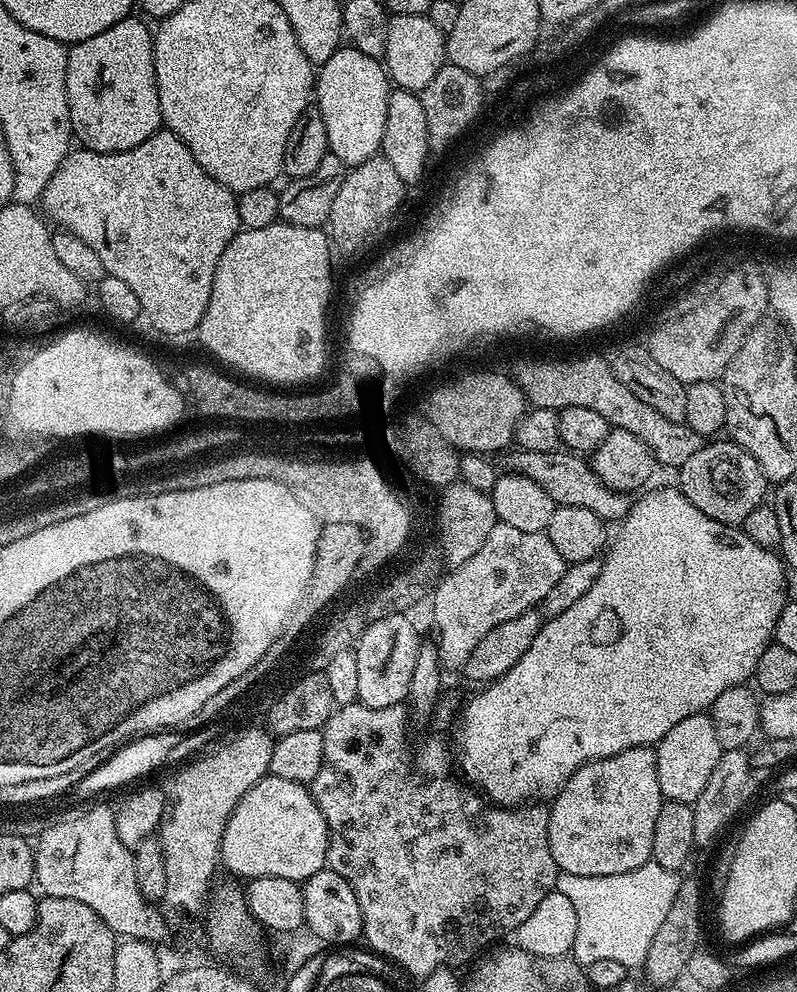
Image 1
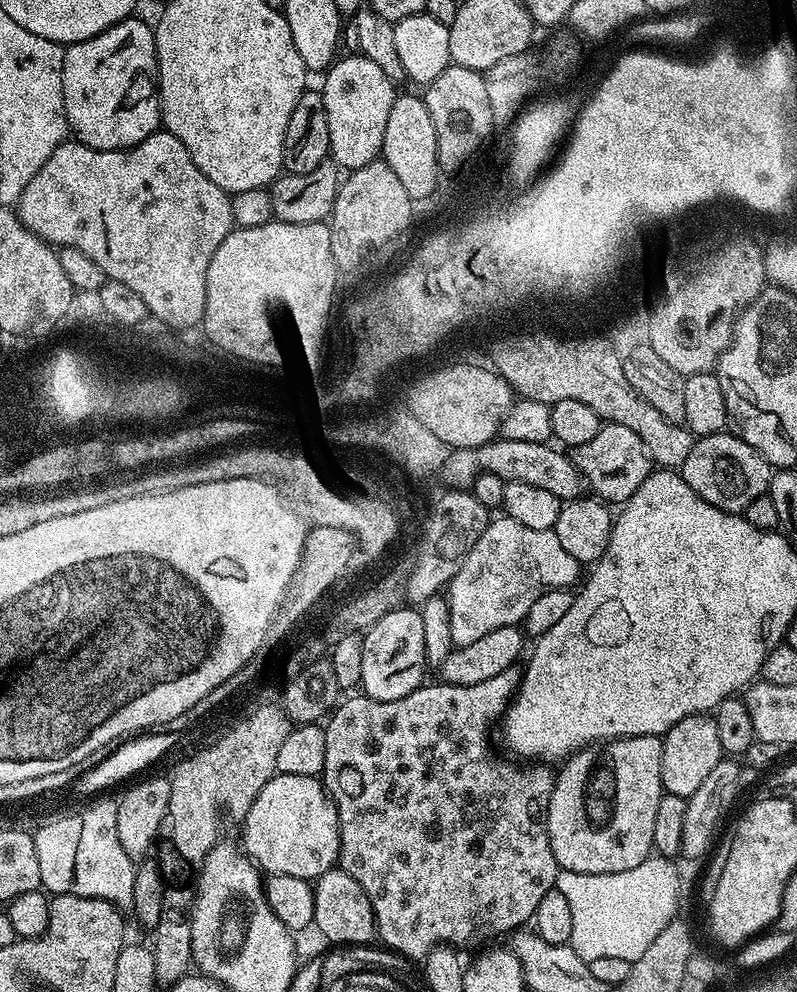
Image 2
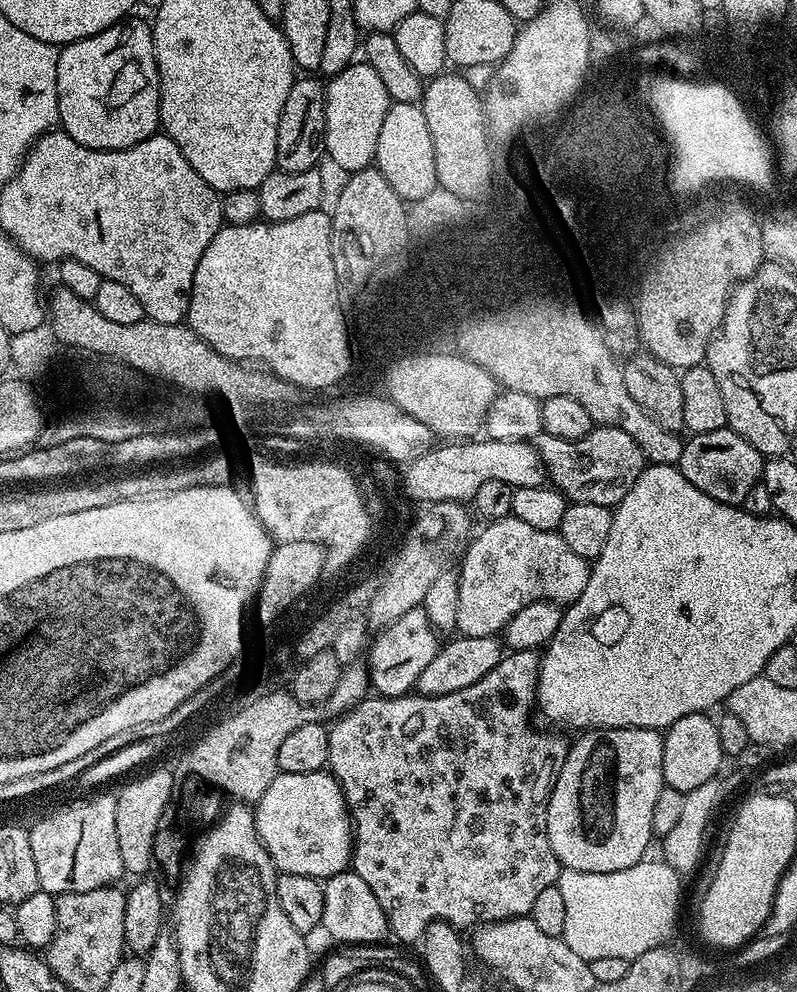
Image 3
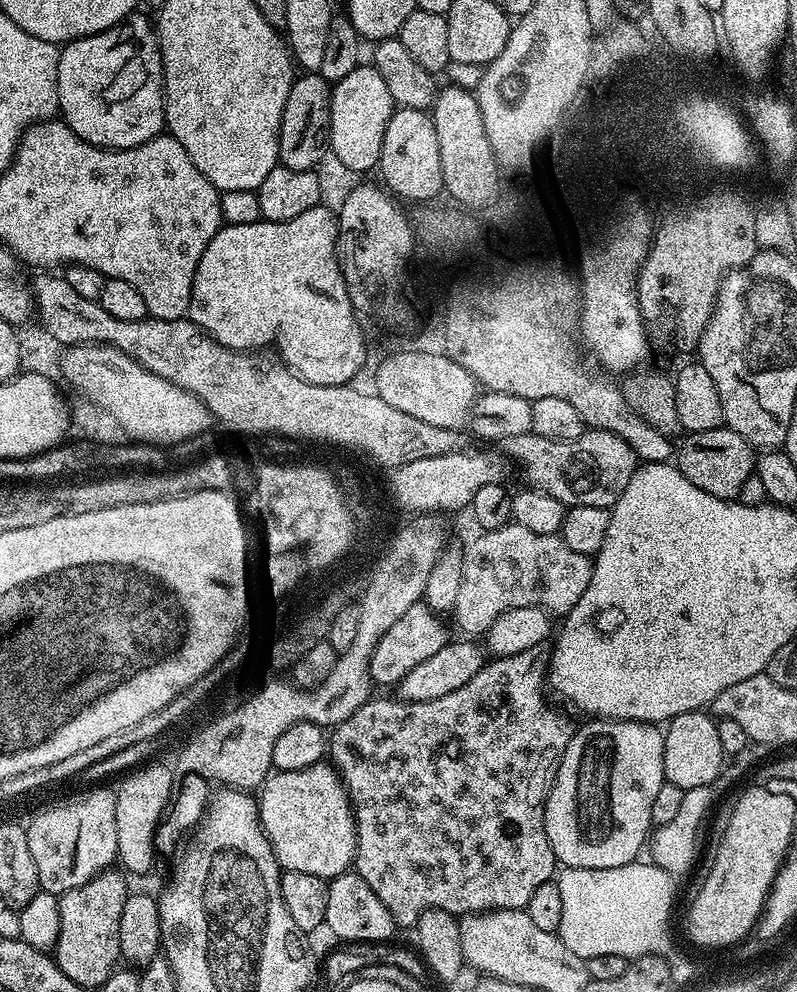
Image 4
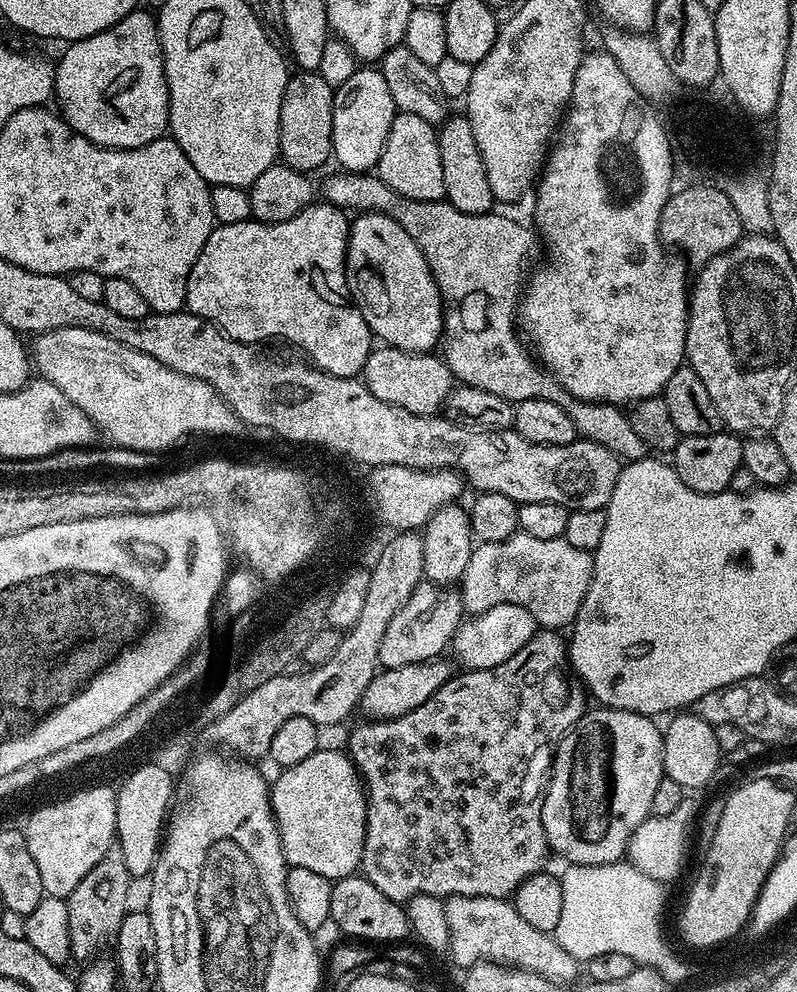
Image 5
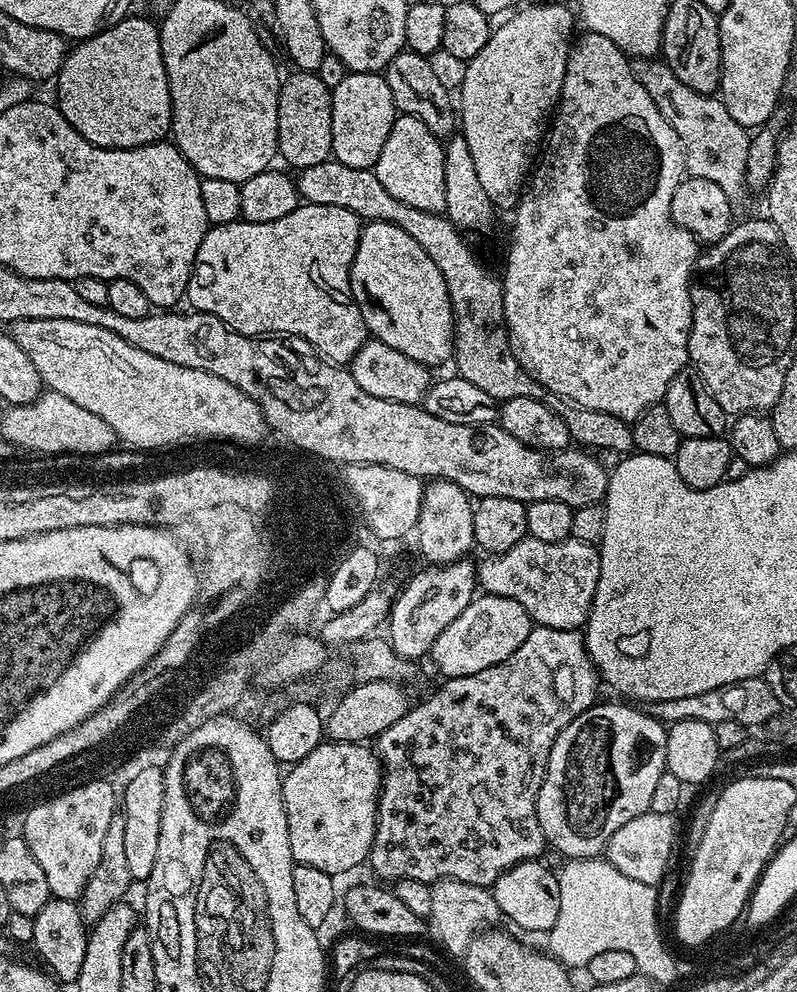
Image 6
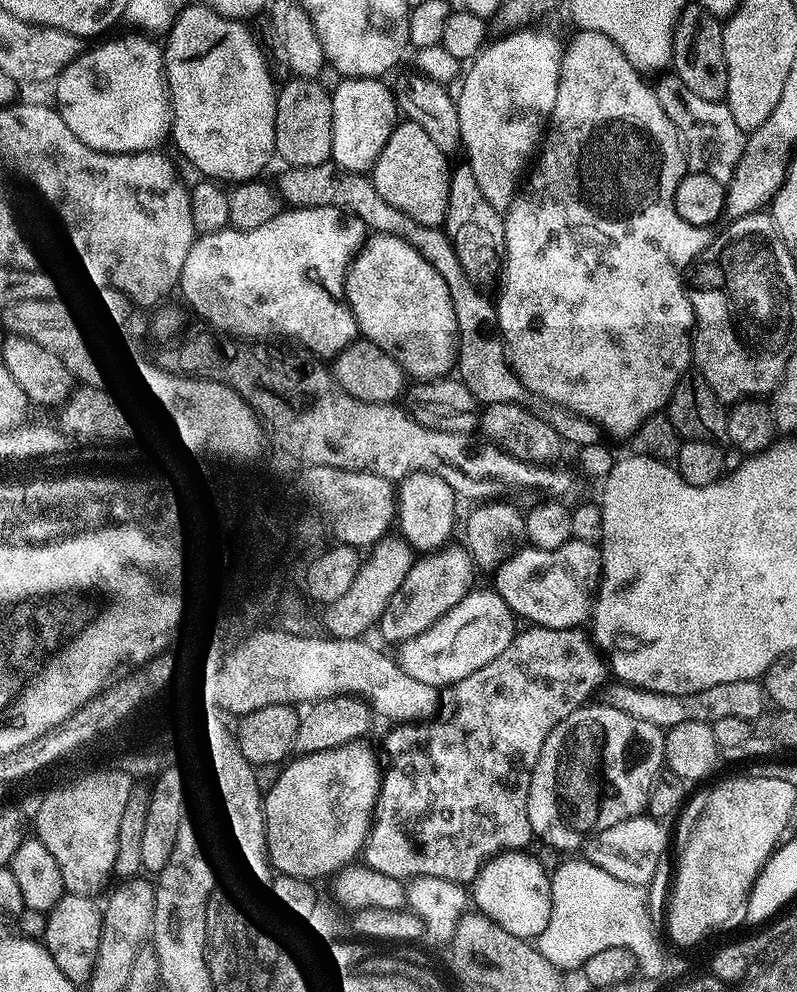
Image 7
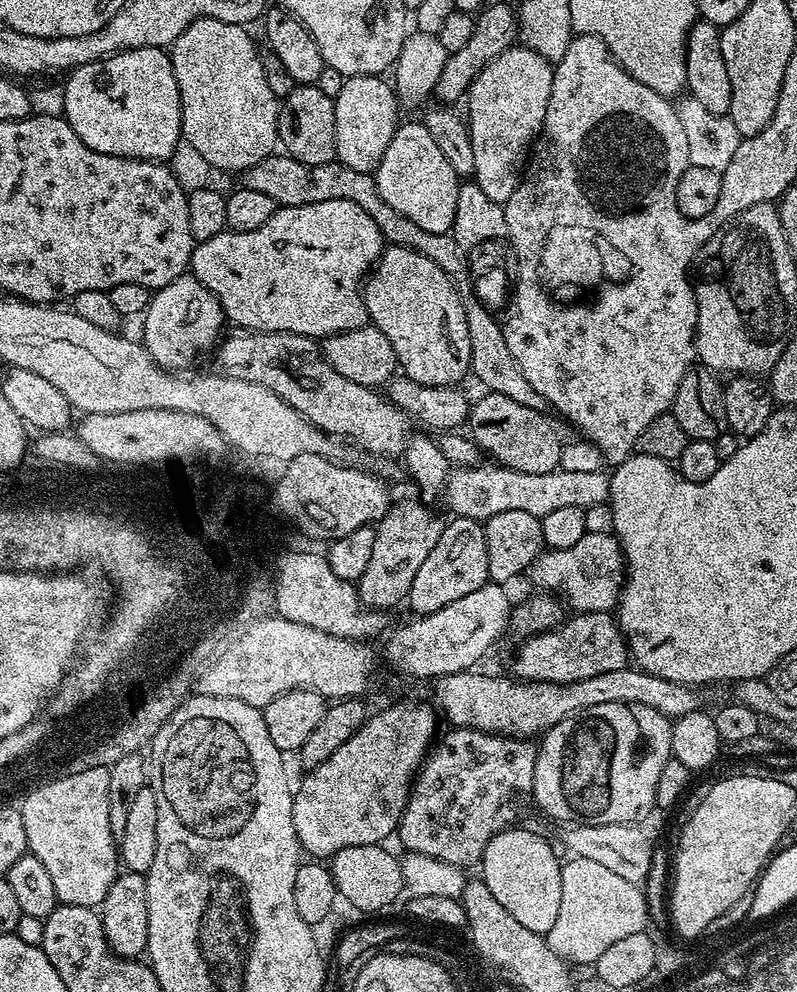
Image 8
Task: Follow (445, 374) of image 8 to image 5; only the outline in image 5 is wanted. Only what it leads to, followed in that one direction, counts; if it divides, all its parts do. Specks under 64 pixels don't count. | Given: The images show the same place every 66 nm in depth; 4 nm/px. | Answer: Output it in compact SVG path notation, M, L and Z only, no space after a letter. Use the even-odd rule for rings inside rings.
M361 212L355 218L357 220L353 219L348 229L348 258L344 261L352 303L360 309L362 318L366 318L377 341L404 352L431 353L435 349L432 347L435 344L437 347L444 335L444 301L422 250L418 250L414 238L410 238L410 234L406 234L406 230L386 214Z

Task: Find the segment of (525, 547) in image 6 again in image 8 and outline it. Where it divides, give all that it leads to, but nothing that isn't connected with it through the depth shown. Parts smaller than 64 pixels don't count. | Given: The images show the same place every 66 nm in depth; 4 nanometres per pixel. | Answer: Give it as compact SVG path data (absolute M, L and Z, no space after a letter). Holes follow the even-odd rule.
M588 532L576 545L566 546L566 550L553 548L541 552L531 566L531 576L533 582L540 587L537 589L563 598L566 604L568 599L567 607L572 607L573 613L612 612L620 602L626 579L626 565L624 554L620 550L620 541L612 532Z

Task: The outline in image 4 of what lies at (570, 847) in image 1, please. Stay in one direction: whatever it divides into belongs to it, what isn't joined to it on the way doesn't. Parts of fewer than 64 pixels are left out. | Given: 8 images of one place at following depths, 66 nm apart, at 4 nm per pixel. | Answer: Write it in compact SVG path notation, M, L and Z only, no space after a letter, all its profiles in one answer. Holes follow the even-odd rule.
M592 718L573 731L570 742L562 754L560 764L556 767L554 783L544 802L544 825L546 838L554 850L557 861L564 868L585 868L586 870L606 870L614 866L626 866L637 859L640 851L645 851L650 840L650 833L654 825L650 818L650 809L654 806L654 797L658 795L659 788L666 783L664 778L664 733L656 724L646 724L643 720L609 720L607 718Z

